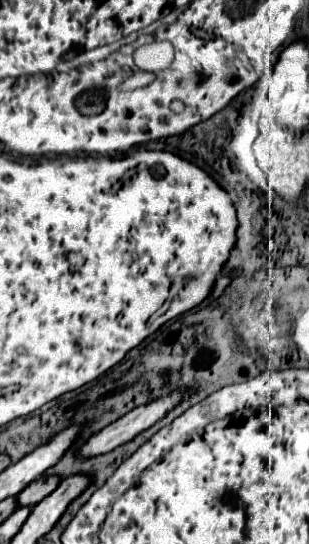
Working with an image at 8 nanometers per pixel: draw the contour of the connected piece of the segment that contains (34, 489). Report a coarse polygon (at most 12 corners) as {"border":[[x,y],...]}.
{"border":[[37,478],[19,496],[17,506],[35,506],[59,480]]}

